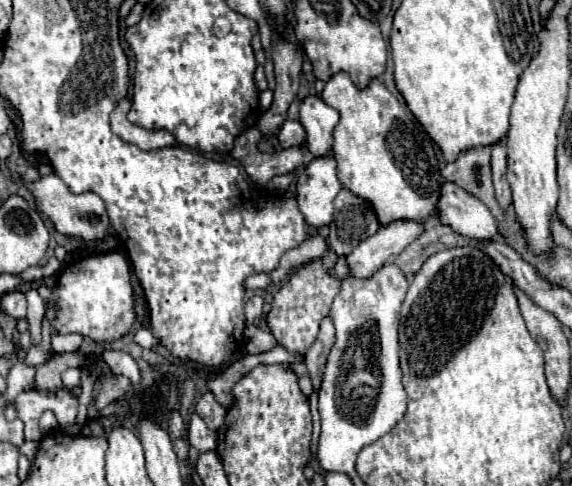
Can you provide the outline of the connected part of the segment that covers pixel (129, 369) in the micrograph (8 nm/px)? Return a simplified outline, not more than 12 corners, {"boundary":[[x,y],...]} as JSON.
{"boundary":[[104,351],[102,358],[114,375],[127,377],[136,389],[141,375],[127,353]]}

